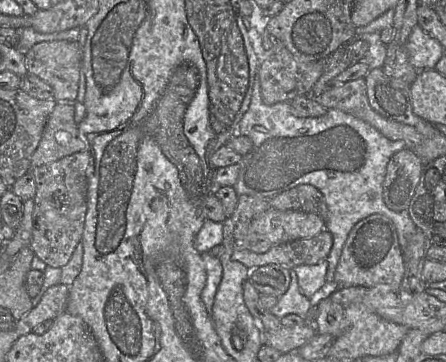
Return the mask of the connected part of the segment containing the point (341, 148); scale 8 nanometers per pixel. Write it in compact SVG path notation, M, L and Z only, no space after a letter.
M258 74L249 108L234 137L238 136L249 137L253 144L252 149L241 157L234 185L238 196L273 198L302 184L313 185L324 196L328 208L325 230L332 234L333 245L325 260L328 268L321 298L329 297L338 289L334 281L337 264L350 231L359 221L373 214L389 218L396 229L401 249L417 230L407 211L392 211L383 200L387 164L395 153L406 149L405 143L386 138L365 121L337 109L328 109L321 117L302 118L296 116L289 102L266 105L262 100Z

